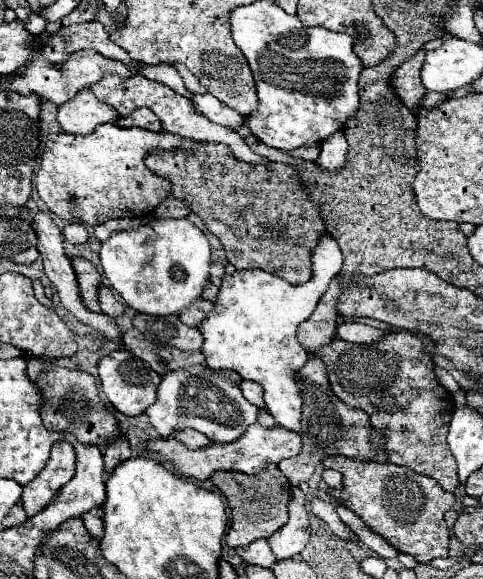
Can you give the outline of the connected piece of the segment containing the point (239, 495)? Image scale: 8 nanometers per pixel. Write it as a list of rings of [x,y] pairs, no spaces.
[[[267,465],[255,475],[245,475],[237,471],[219,471],[211,477],[213,485],[227,497],[231,507],[231,529],[225,535],[229,547],[249,545],[255,539],[269,537],[287,523],[287,503],[289,503],[289,485],[285,475],[281,475],[277,465]]]

